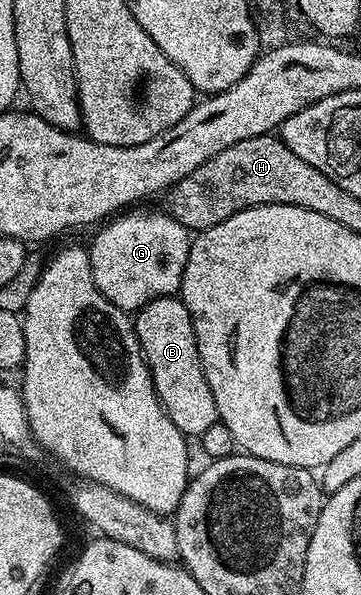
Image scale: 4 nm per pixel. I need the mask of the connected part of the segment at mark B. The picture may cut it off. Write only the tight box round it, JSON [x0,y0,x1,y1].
[133,296,219,438]

